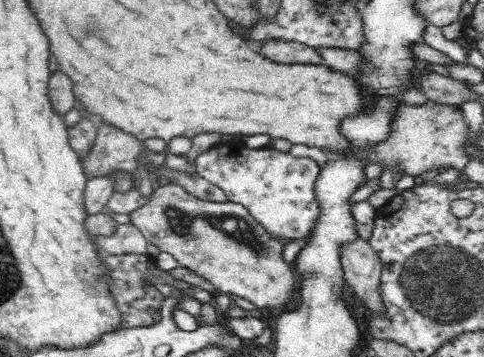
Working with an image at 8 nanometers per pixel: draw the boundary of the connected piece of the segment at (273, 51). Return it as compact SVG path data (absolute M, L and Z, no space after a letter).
M274 40L262 44L257 50L262 56L278 64L325 65L324 58L320 56L317 48L303 43Z

